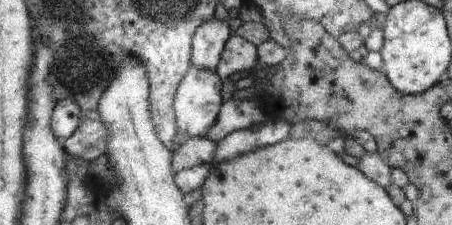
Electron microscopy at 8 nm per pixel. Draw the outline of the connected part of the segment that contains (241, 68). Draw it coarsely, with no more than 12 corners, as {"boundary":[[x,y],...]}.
{"boundary":[[239,35],[230,36],[216,73],[225,79],[250,72],[256,46]]}

